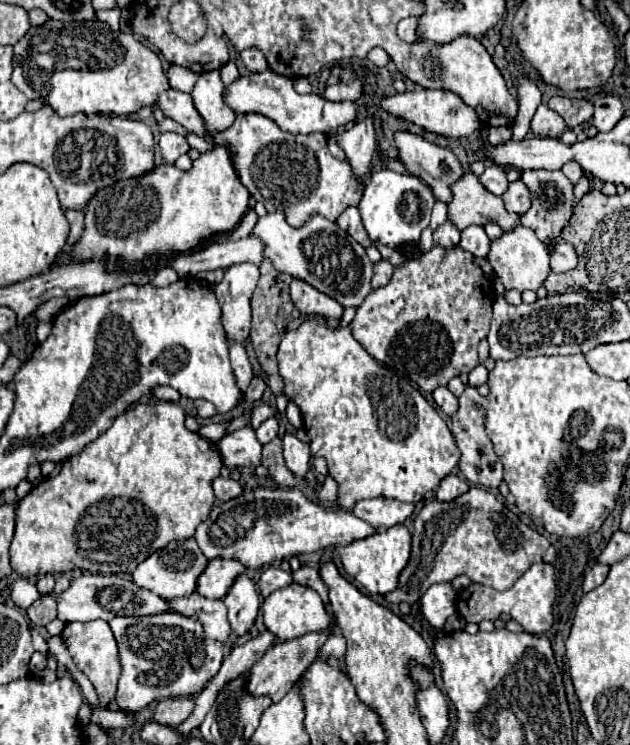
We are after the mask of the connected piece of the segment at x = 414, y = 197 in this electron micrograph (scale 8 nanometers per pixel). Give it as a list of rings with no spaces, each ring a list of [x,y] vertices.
[[[381,168],[373,172],[371,180],[363,190],[363,198],[359,202],[359,212],[365,224],[365,230],[373,242],[399,248],[403,244],[417,244],[421,232],[429,226],[431,210],[435,198],[431,190],[413,174],[397,174],[389,168]]]

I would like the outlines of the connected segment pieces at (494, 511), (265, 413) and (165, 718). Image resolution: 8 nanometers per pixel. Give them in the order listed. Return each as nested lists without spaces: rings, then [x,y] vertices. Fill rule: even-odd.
[[[471,486],[451,502],[431,500],[419,510],[413,522],[413,550],[409,564],[401,572],[395,592],[385,596],[387,602],[417,602],[433,584],[451,582],[465,574],[471,582],[509,590],[525,570],[543,560],[549,540],[519,520],[491,492]]]
[[[265,404],[264,406],[254,408],[252,413],[253,414],[251,416],[249,425],[254,430],[256,430],[262,422],[267,420],[267,418],[270,418],[271,416],[275,415],[275,410],[272,407]]]
[[[171,698],[171,700],[159,700],[153,712],[153,720],[171,728],[177,728],[183,720],[189,718],[193,712],[193,700],[191,698]]]

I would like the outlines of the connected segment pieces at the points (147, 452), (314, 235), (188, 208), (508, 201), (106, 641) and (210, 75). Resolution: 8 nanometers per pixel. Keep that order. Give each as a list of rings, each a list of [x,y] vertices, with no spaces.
[[[157,402],[157,404],[137,404],[135,408],[129,408],[127,412],[123,412],[121,416],[115,418],[113,426],[103,432],[95,442],[91,442],[89,446],[85,446],[85,450],[73,458],[69,458],[61,472],[53,478],[45,478],[41,484],[37,484],[17,506],[15,514],[15,536],[11,542],[11,568],[13,572],[17,572],[23,578],[33,578],[33,576],[43,576],[43,574],[53,574],[53,572],[71,572],[73,568],[79,570],[87,570],[91,574],[125,574],[125,572],[133,572],[135,566],[139,566],[145,558],[149,558],[153,552],[165,548],[171,540],[187,540],[195,534],[195,528],[207,520],[213,502],[215,502],[215,494],[211,490],[211,480],[215,476],[219,476],[223,462],[221,456],[215,448],[215,444],[211,444],[209,440],[201,438],[195,432],[189,432],[185,428],[185,412],[179,404],[175,402]]]
[[[271,212],[257,220],[251,236],[257,236],[263,242],[263,256],[273,262],[279,272],[299,278],[319,292],[335,298],[341,306],[357,308],[365,296],[371,292],[373,262],[369,260],[365,248],[349,236],[345,230],[317,214],[307,224],[293,228],[287,224],[283,212]]]
[[[215,146],[211,152],[201,154],[189,172],[163,164],[141,178],[119,180],[99,190],[85,208],[83,236],[73,252],[59,256],[59,262],[111,258],[143,264],[171,252],[189,252],[217,232],[231,232],[245,216],[247,202],[249,192],[239,182],[229,150]]]
[[[521,180],[517,182],[511,182],[507,192],[503,194],[503,202],[505,202],[505,208],[509,212],[527,212],[529,206],[531,206],[531,192],[527,190],[527,186],[523,186]]]
[[[91,620],[91,622],[69,622],[65,624],[61,638],[73,658],[73,662],[79,666],[79,670],[93,682],[95,692],[99,696],[99,702],[103,708],[109,706],[117,692],[117,680],[119,680],[119,650],[115,636],[111,634],[111,628],[105,620]]]
[[[217,70],[203,72],[191,92],[195,108],[205,118],[209,134],[229,128],[235,120],[235,112],[225,104],[225,84]]]

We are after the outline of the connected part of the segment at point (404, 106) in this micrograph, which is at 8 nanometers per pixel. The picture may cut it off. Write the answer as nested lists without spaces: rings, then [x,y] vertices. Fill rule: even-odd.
[[[415,88],[413,92],[403,92],[403,94],[395,94],[395,96],[383,96],[379,102],[379,108],[391,116],[403,118],[411,124],[421,126],[427,132],[439,134],[439,136],[447,136],[447,138],[461,138],[461,136],[469,136],[473,134],[481,122],[475,114],[473,108],[469,108],[457,94],[449,92],[449,90],[427,90],[427,88]]]

